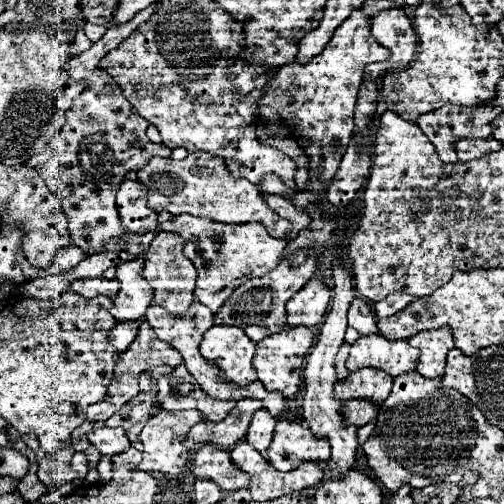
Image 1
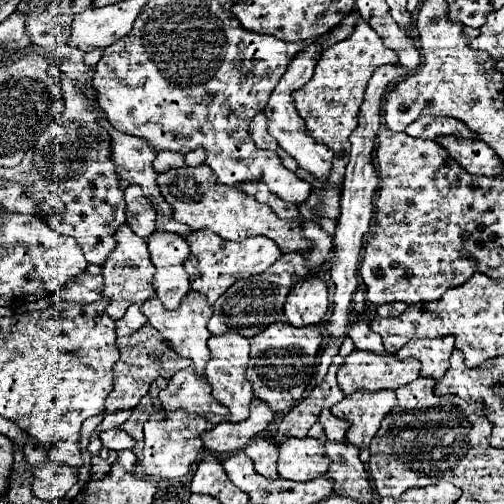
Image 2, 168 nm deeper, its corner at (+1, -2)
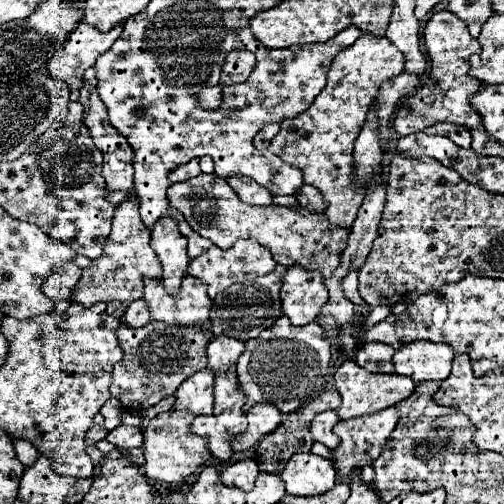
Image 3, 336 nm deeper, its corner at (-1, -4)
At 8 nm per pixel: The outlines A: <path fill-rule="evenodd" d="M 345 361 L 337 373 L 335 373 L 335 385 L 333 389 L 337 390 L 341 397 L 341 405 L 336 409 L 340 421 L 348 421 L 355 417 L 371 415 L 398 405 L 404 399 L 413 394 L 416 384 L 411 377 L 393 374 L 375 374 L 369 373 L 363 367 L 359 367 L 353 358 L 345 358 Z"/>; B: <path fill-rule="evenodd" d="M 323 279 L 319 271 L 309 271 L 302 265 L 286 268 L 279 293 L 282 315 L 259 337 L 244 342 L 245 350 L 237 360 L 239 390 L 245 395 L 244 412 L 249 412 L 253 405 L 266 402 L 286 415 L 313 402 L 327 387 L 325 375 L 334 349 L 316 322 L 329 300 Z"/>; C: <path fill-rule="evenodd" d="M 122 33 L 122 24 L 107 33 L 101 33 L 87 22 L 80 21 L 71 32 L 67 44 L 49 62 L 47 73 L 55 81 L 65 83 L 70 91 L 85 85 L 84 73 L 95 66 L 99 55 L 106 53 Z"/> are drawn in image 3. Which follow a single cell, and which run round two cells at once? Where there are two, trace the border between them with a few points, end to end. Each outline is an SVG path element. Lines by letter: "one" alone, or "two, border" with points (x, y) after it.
A: one
B: two, border (282, 314), (292, 324), (297, 326), (306, 324), (311, 320), (315, 321)
C: one

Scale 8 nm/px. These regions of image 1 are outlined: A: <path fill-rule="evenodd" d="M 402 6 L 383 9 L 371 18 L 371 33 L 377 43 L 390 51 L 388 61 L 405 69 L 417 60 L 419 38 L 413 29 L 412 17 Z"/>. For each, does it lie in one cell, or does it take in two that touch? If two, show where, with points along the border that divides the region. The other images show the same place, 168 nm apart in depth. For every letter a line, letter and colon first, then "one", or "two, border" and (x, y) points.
A: one

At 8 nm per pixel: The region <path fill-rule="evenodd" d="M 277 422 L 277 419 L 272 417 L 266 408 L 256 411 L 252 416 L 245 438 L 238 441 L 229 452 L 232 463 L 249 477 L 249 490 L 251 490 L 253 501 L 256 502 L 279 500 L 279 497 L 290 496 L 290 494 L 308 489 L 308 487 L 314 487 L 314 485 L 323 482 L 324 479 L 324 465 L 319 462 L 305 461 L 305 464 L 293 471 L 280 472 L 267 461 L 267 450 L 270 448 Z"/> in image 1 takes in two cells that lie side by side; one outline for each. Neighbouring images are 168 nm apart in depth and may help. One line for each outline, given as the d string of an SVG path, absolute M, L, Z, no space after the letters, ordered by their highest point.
M266 408L256 411L252 416L245 441L248 441L255 451L262 454L262 457L267 458L267 450L270 448L277 422Z
M242 438L242 440L236 443L234 448L229 452L229 457L232 463L249 477L249 490L251 490L253 501L256 502L279 500L279 497L290 496L290 494L308 489L308 487L314 487L314 485L323 482L324 479L324 465L319 462L305 461L305 464L297 467L293 471L277 471L267 461L267 458L262 457L262 454L255 451L254 447L248 441L245 441L245 438Z

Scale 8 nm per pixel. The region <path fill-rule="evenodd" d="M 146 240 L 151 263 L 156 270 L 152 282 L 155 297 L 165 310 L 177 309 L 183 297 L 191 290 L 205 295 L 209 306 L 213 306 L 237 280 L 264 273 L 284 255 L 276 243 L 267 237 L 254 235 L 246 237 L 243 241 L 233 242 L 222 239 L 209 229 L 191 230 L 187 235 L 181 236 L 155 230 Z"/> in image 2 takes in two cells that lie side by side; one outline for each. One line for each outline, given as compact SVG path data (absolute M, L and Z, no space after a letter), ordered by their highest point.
M209 229L191 230L187 235L181 235L188 243L191 253L186 259L184 268L189 274L191 290L205 295L209 306L215 305L217 299L229 290L237 280L252 278L268 270L273 263L282 258L284 253L272 239L261 235L246 237L243 241L233 242L222 239Z
M155 230L146 240L156 270L152 282L155 297L165 310L175 310L183 297L191 292L189 274L184 268L191 249L183 237L167 231Z

